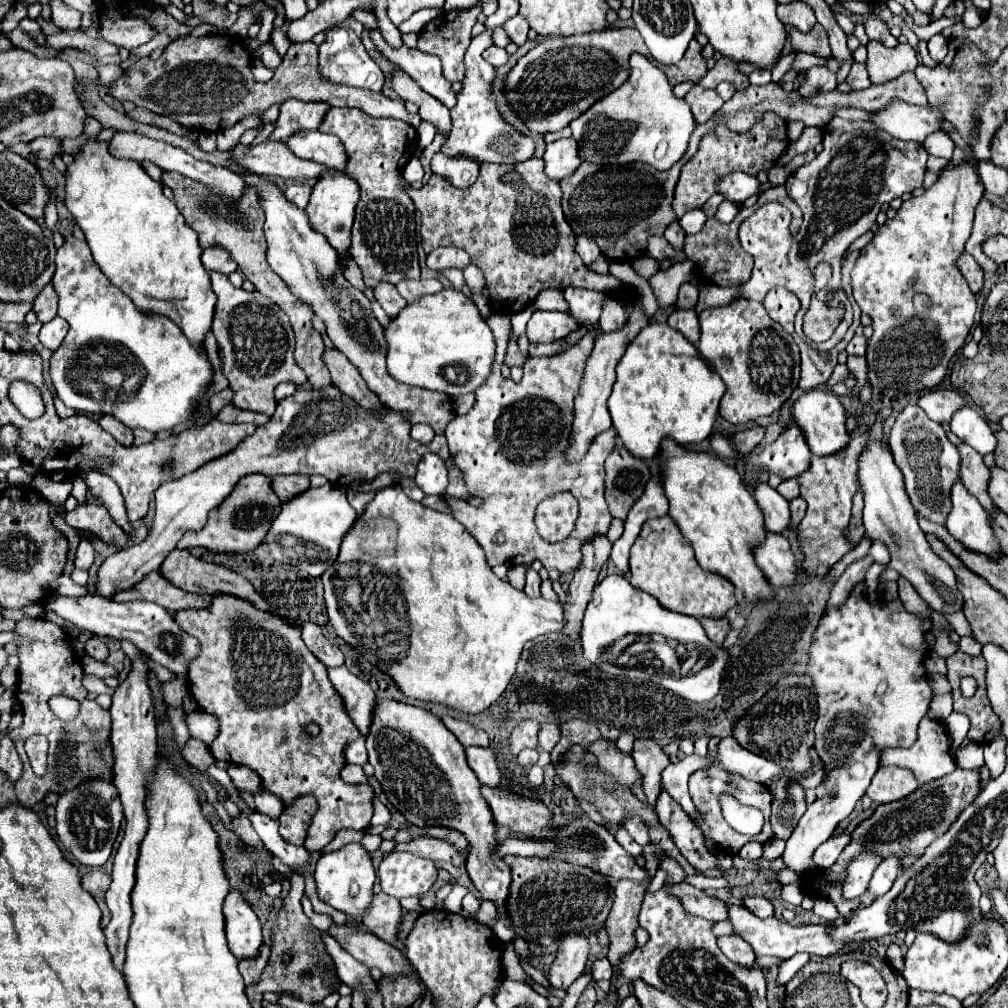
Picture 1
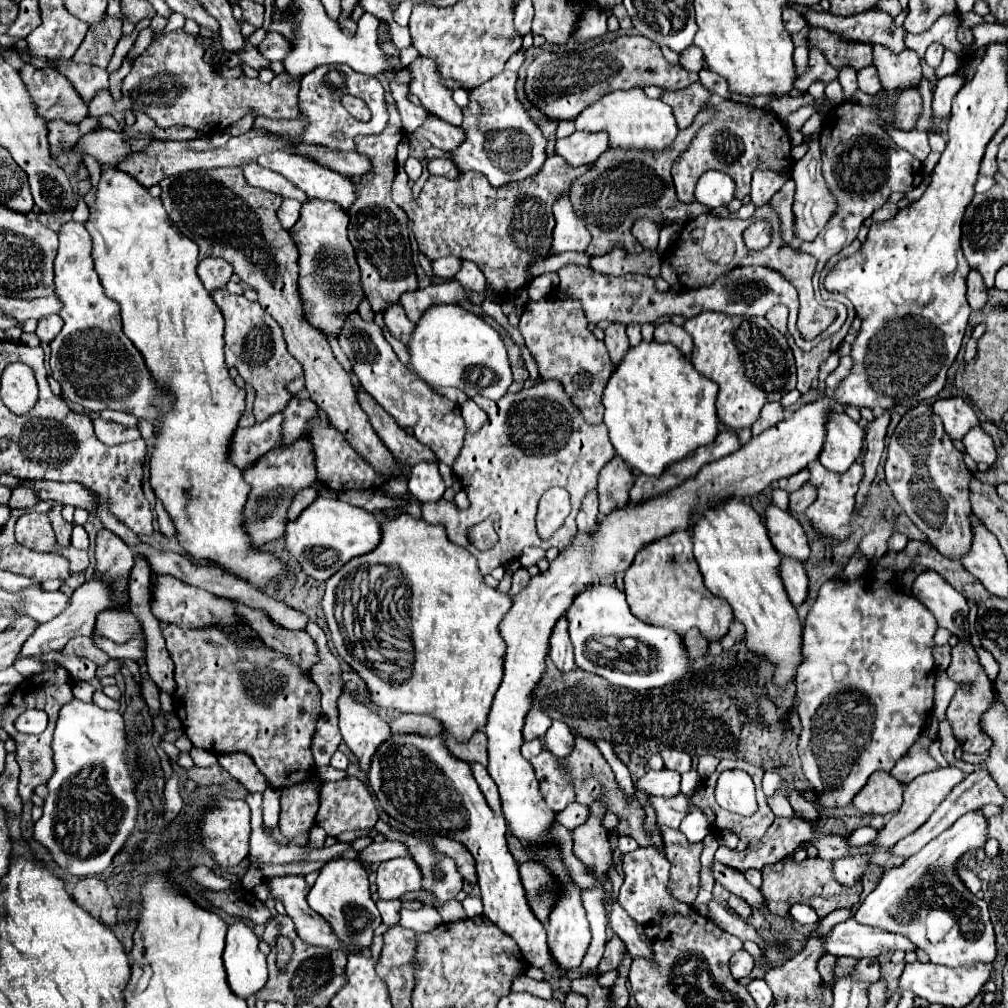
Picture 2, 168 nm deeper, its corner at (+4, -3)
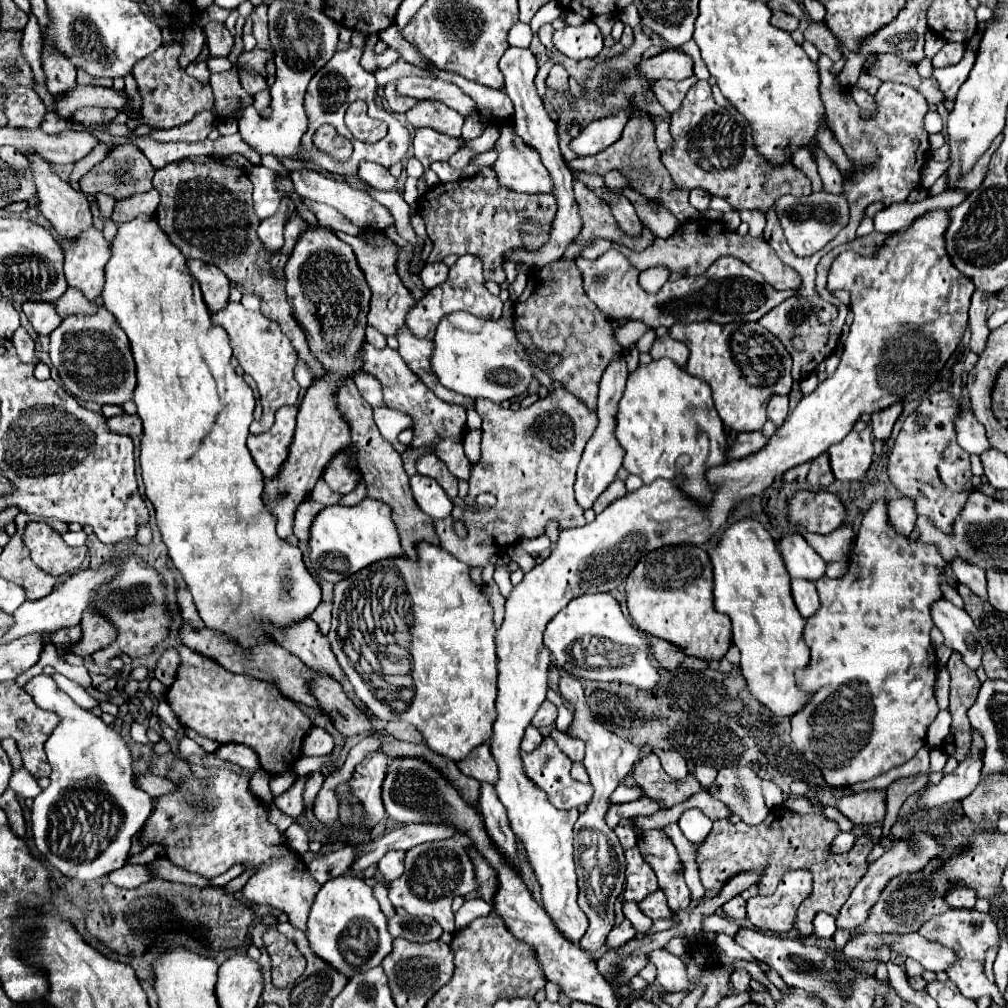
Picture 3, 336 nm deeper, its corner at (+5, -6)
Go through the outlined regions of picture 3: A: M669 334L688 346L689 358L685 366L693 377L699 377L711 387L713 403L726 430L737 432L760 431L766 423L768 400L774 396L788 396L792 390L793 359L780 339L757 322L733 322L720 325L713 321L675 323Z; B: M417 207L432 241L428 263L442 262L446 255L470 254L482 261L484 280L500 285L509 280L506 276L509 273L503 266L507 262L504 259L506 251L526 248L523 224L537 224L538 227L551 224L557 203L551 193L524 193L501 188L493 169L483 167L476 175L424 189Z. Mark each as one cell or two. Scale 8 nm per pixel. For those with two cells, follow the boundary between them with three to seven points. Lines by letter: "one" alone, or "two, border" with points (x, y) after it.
A: one
B: one

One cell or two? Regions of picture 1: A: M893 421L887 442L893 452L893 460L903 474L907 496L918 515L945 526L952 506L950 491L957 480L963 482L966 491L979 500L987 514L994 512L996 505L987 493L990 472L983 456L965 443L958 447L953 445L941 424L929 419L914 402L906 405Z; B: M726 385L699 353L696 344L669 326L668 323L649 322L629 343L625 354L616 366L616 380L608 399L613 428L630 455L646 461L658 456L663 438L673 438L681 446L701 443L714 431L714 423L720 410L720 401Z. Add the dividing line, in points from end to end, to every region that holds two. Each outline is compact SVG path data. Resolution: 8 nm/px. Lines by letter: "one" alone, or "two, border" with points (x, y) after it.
A: two, border (957, 447), (959, 463), (960, 479)
B: one

